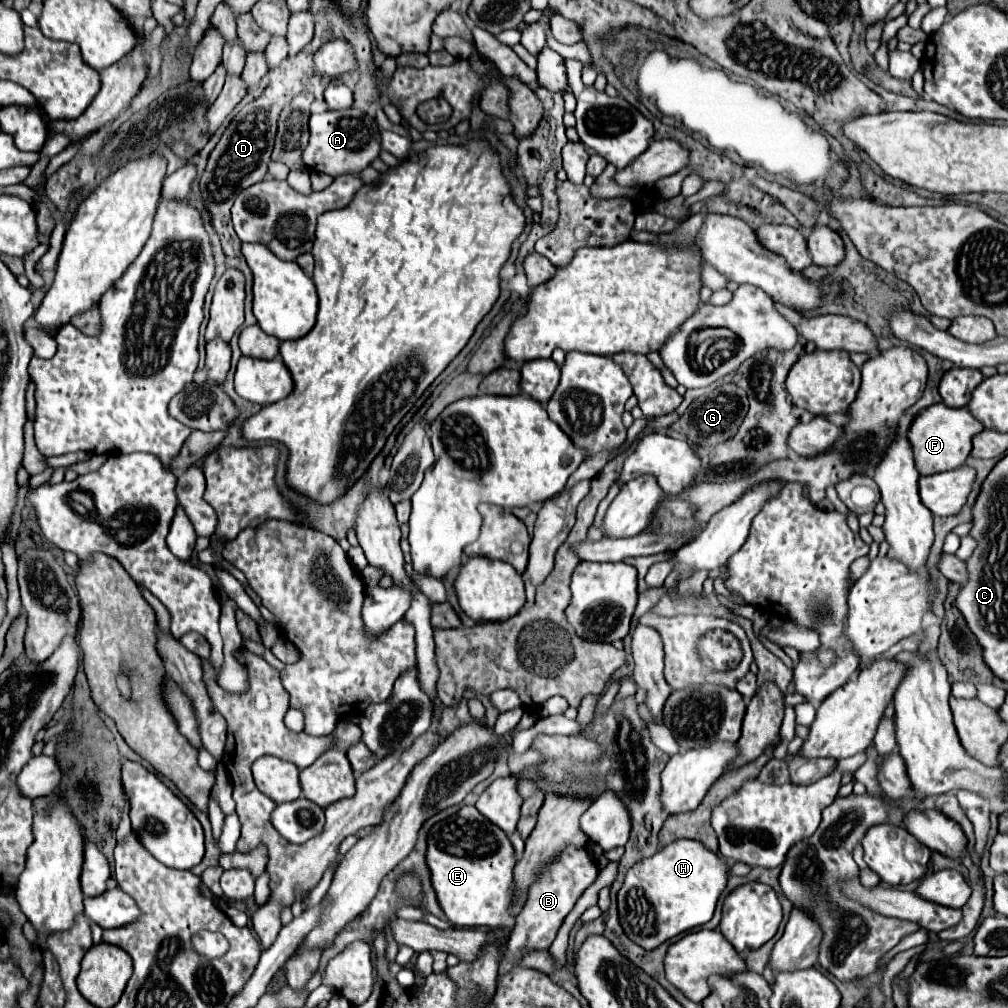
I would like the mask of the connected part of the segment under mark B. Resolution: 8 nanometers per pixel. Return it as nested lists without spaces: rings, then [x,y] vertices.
[[[568,848],[560,854],[560,860],[556,860],[546,872],[540,876],[536,884],[528,890],[528,900],[522,908],[522,912],[516,916],[516,926],[512,928],[512,936],[506,946],[506,958],[500,964],[500,976],[508,974],[518,966],[518,962],[524,958],[524,954],[532,950],[548,950],[550,944],[556,938],[558,928],[562,926],[562,920],[566,914],[574,908],[576,900],[582,896],[582,892],[596,880],[598,868],[596,862],[588,856],[586,850]]]

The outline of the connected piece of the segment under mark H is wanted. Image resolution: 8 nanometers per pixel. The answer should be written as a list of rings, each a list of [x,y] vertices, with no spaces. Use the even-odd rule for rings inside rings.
[[[676,840],[628,870],[618,892],[620,924],[632,942],[654,950],[676,934],[706,924],[714,916],[726,880],[728,866],[716,854],[696,840]]]

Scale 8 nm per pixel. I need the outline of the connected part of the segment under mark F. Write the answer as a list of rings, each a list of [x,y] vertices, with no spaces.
[[[934,404],[922,410],[908,430],[908,442],[912,444],[914,462],[920,476],[930,476],[964,466],[972,450],[972,436],[982,430],[984,426],[970,414],[968,408],[950,408],[946,404]]]

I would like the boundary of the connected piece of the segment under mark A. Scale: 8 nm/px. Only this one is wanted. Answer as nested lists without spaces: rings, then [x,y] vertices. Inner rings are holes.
[[[356,108],[336,112],[328,110],[310,116],[310,142],[302,154],[302,160],[306,168],[336,178],[346,172],[362,172],[380,156],[380,150],[380,126],[370,114]]]

